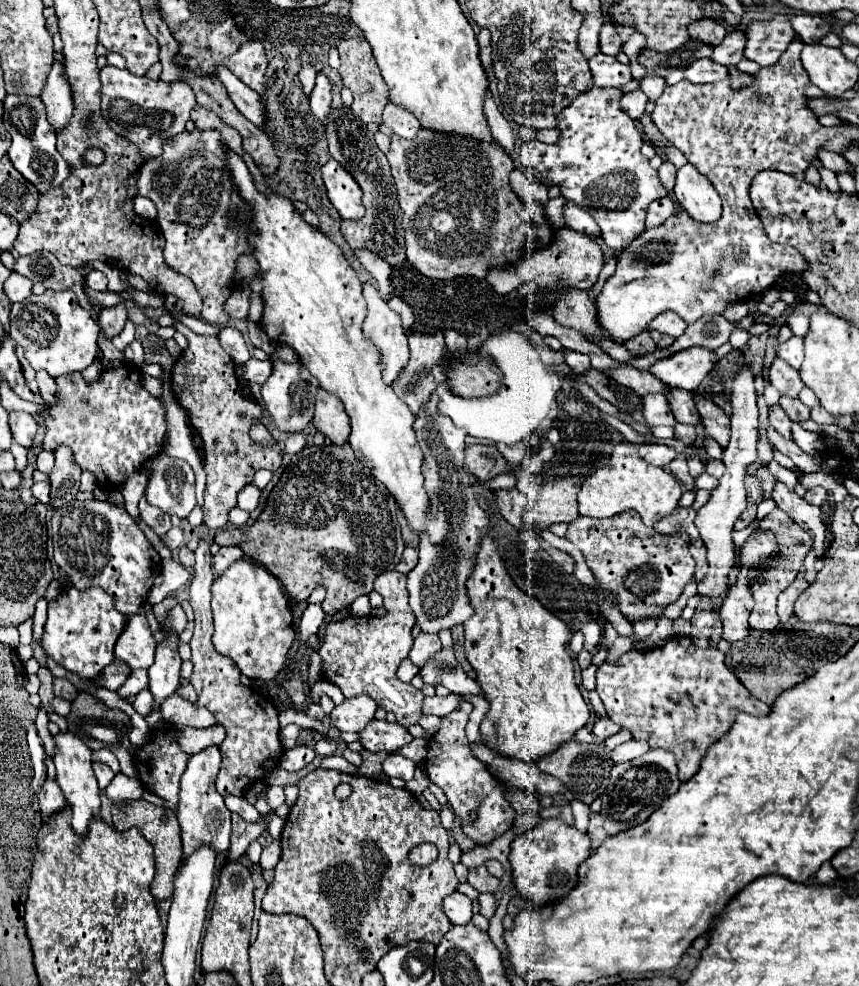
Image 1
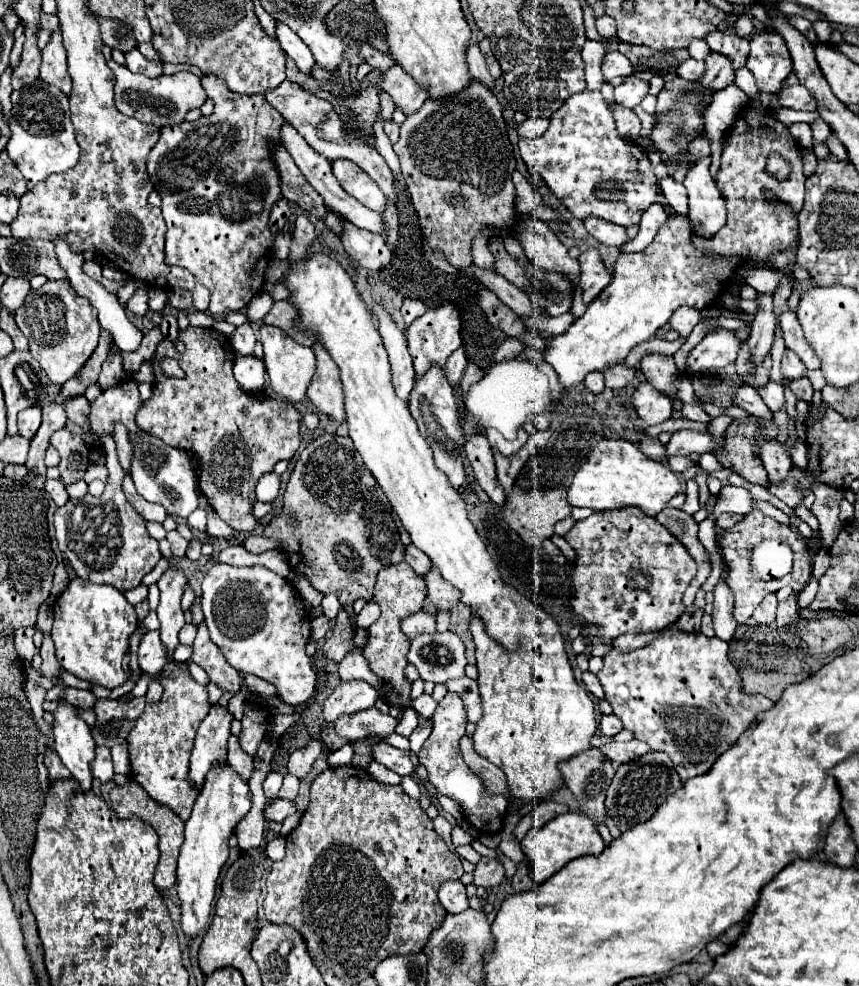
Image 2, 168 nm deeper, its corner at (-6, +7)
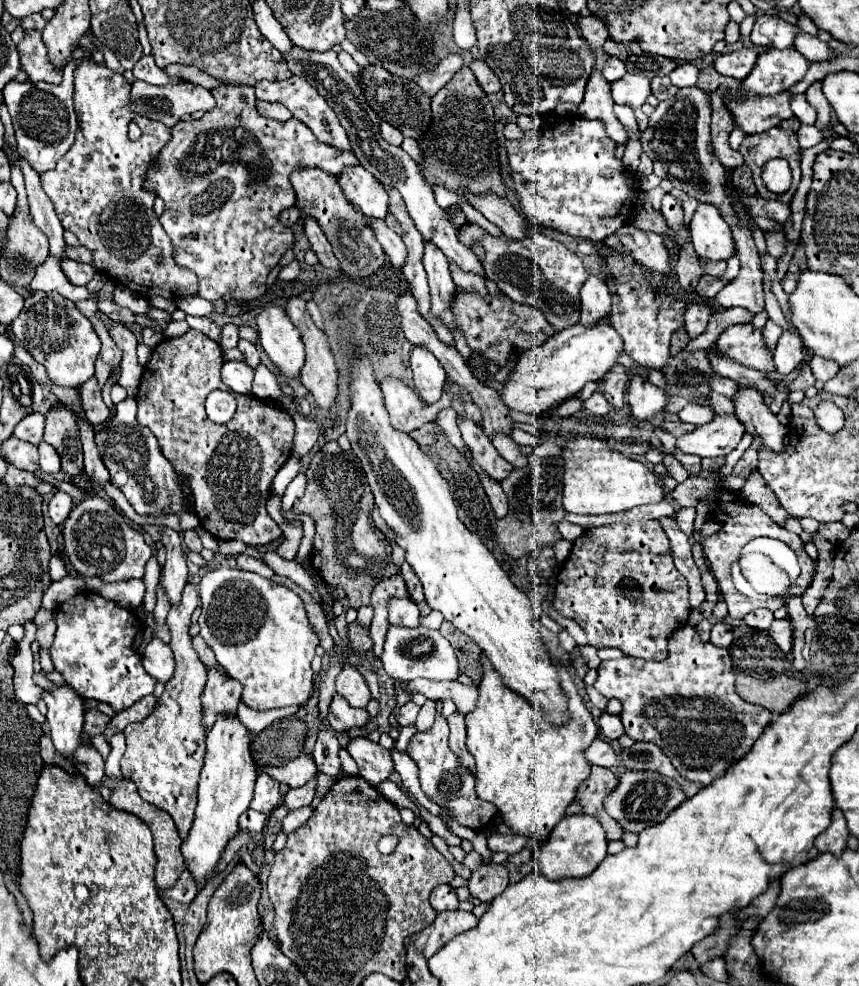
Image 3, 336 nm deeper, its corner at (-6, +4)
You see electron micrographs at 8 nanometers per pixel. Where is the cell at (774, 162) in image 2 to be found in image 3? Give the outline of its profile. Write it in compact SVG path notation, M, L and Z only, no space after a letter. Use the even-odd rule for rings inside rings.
M772 127L770 131L766 133L758 133L758 135L748 135L740 147L740 153L744 155L744 161L746 165L752 169L754 173L754 183L756 183L756 189L762 197L768 197L768 199L780 199L780 201L792 201L792 195L798 187L798 181L800 181L800 157L798 157L798 151L796 151L796 143L788 141L788 139L780 139L780 141L770 141L772 135L780 135L780 133L774 133L774 131L782 131L778 127ZM774 157L784 157L788 159L790 163L790 169L792 169L792 187L782 193L782 195L776 195L772 191L766 189L766 185L762 183L762 167L766 165L766 161L774 159Z

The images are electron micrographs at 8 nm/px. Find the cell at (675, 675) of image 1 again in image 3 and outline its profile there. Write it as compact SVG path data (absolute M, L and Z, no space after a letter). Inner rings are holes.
M684 625L668 639L668 657L664 661L644 661L636 657L622 657L614 661L602 661L598 667L598 679L594 683L598 693L606 699L618 699L622 703L622 725L626 735L634 741L656 743L672 761L676 771L692 781L708 787L730 765L750 751L762 729L772 721L772 713L760 705L746 703L734 689L734 669L728 649L704 643L696 629Z

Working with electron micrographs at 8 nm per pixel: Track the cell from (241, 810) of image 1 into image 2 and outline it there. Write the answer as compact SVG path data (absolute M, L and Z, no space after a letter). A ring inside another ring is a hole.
M230 764L212 766L194 802L192 816L186 822L184 846L178 856L176 888L182 902L180 926L186 936L196 936L208 926L212 900L216 896L216 880L228 860L228 840L234 834L236 824L248 814L250 806L252 794L248 790L248 782Z

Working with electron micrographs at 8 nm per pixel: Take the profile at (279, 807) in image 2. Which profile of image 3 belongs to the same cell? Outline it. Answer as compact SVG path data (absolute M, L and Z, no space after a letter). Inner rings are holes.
M312 779L308 785L298 787L298 789L290 789L284 797L284 805L288 807L288 811L296 811L300 807L306 807L312 803L314 799L314 791L316 791L316 779Z

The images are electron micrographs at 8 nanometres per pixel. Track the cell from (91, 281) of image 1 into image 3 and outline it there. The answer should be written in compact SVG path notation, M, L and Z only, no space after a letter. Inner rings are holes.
M66 259L62 263L62 271L64 271L64 275L68 277L68 281L72 285L86 285L88 281L92 281L92 277L96 273L92 265L78 263L78 261L70 261L70 259Z

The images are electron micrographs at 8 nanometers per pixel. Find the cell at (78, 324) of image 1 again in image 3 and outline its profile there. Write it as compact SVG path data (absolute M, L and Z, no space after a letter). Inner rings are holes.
M34 291L22 307L22 313L12 323L14 337L28 349L28 353L46 367L54 385L80 387L94 375L94 361L100 351L100 339L78 307L56 291Z

